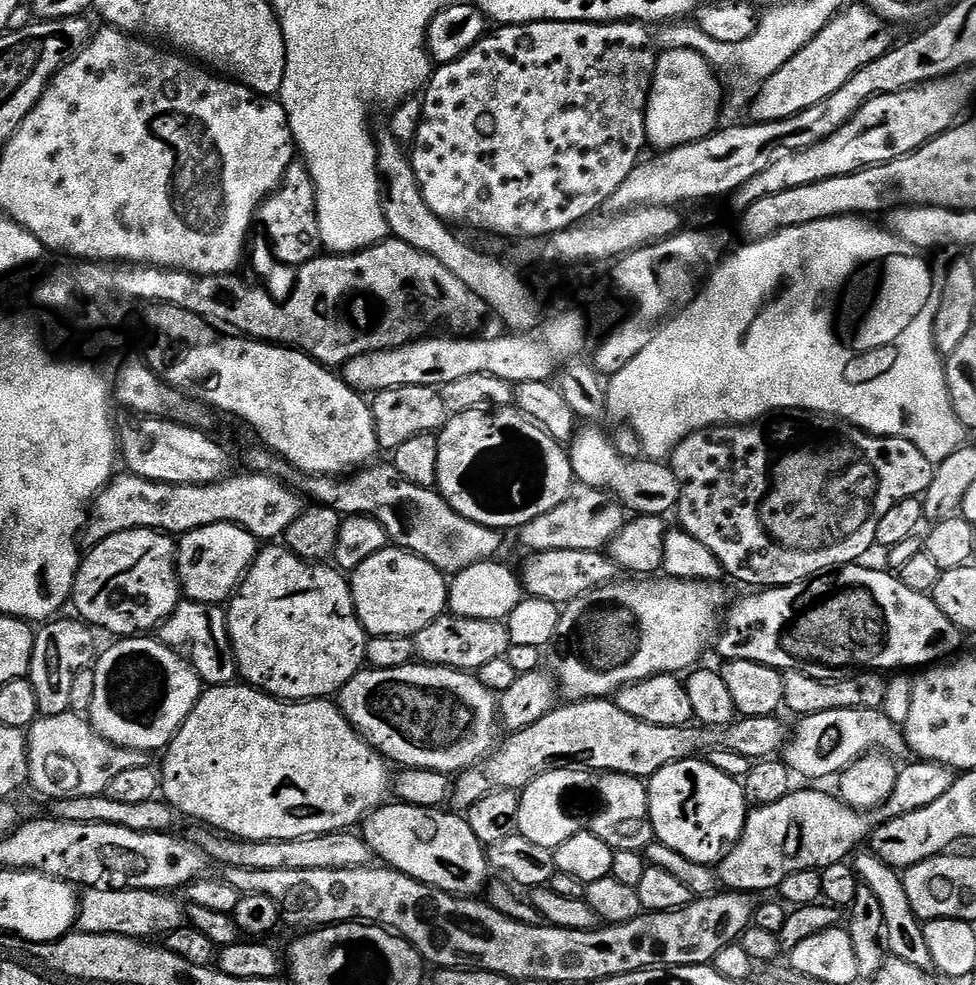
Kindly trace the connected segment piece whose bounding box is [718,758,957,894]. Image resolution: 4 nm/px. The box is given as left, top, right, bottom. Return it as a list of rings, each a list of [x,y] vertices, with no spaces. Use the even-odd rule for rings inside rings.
[[[919,758],[911,762],[913,764],[897,771],[896,785],[888,800],[869,812],[857,811],[835,795],[801,790],[793,790],[789,796],[773,804],[753,807],[742,834],[724,853],[724,859],[718,865],[719,883],[733,892],[761,894],[771,888],[772,891],[779,889],[780,883],[795,872],[823,870],[831,864],[845,863],[849,859],[847,856],[851,857],[861,847],[859,844],[869,839],[875,825],[910,814],[910,810],[930,806],[930,802],[942,798],[956,780],[957,773],[951,768]]]

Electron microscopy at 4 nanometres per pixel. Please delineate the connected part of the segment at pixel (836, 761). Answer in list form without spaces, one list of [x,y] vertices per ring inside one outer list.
[[[855,708],[854,710],[826,710],[822,714],[810,714],[795,721],[796,729],[791,729],[782,748],[782,759],[797,777],[808,780],[824,780],[827,776],[839,777],[851,764],[869,754],[887,754],[889,757],[905,755],[906,745],[901,725],[890,722],[882,710],[874,708]]]

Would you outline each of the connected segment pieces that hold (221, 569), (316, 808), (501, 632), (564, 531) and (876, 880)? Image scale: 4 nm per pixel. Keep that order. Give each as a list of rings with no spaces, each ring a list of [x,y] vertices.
[[[215,524],[202,526],[198,530],[190,530],[179,537],[176,546],[176,574],[180,578],[180,587],[183,595],[189,600],[196,600],[200,604],[223,605],[240,587],[248,572],[249,566],[256,560],[258,541],[246,530],[236,524]]]
[[[244,682],[205,687],[200,693],[194,710],[190,710],[186,722],[182,722],[182,726],[176,731],[175,738],[169,742],[163,756],[164,769],[161,767],[158,772],[163,799],[167,800],[181,817],[189,816],[192,820],[201,820],[204,823],[201,825],[236,840],[289,840],[303,836],[317,836],[327,832],[352,830],[363,821],[368,813],[379,808],[390,796],[389,765],[375,748],[371,748],[362,739],[360,733],[353,728],[350,721],[344,717],[344,713],[331,699],[321,698],[295,702],[278,700],[275,696],[269,696],[267,692],[261,692],[260,689]]]
[[[445,614],[430,622],[414,637],[414,656],[419,663],[433,664],[439,668],[457,668],[460,672],[475,673],[504,656],[510,649],[507,623],[499,620],[479,620]]]
[[[584,488],[577,491],[574,498],[569,498],[554,510],[524,525],[519,536],[521,535],[521,542],[532,552],[550,550],[599,552],[607,549],[625,522],[626,509],[615,496],[598,488]]]
[[[868,850],[861,851],[855,857],[855,860],[854,871],[859,883],[863,887],[869,888],[878,898],[878,903],[882,905],[887,951],[897,960],[905,960],[920,969],[927,969],[931,965],[932,959],[930,958],[930,950],[926,947],[924,924],[914,914],[910,906],[910,900],[906,898],[901,873],[890,867],[889,864],[882,863],[878,857],[873,856],[871,851]]]

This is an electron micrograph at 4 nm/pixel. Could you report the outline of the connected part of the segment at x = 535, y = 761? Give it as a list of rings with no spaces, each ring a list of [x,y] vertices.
[[[601,698],[599,700],[574,700],[561,703],[553,708],[552,712],[508,736],[509,740],[499,745],[485,760],[479,760],[474,766],[470,766],[465,772],[455,777],[450,797],[451,811],[464,814],[475,809],[476,805],[487,801],[491,792],[504,792],[507,788],[523,790],[534,778],[538,778],[553,770],[563,768],[578,768],[587,770],[592,774],[617,772],[620,775],[630,775],[639,778],[650,778],[658,770],[662,770],[667,764],[675,760],[687,760],[695,757],[703,748],[707,750],[723,750],[742,754],[750,762],[759,762],[775,757],[781,751],[786,740],[786,728],[775,715],[770,716],[746,716],[733,719],[727,726],[685,726],[683,728],[667,728],[666,726],[654,726],[650,722],[642,722],[626,714],[617,706],[615,699]]]

